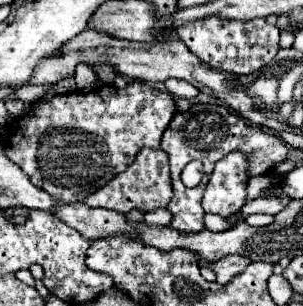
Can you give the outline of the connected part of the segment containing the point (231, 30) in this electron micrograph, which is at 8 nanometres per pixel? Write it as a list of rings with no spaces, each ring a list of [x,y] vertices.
[[[206,17],[200,21],[194,21],[190,25],[178,27],[178,37],[186,43],[186,47],[198,55],[206,65],[222,71],[230,71],[236,75],[250,75],[264,65],[268,65],[280,45],[278,45],[278,33],[280,29],[276,25],[268,25],[264,19],[252,19],[252,21],[226,21],[218,17]]]

